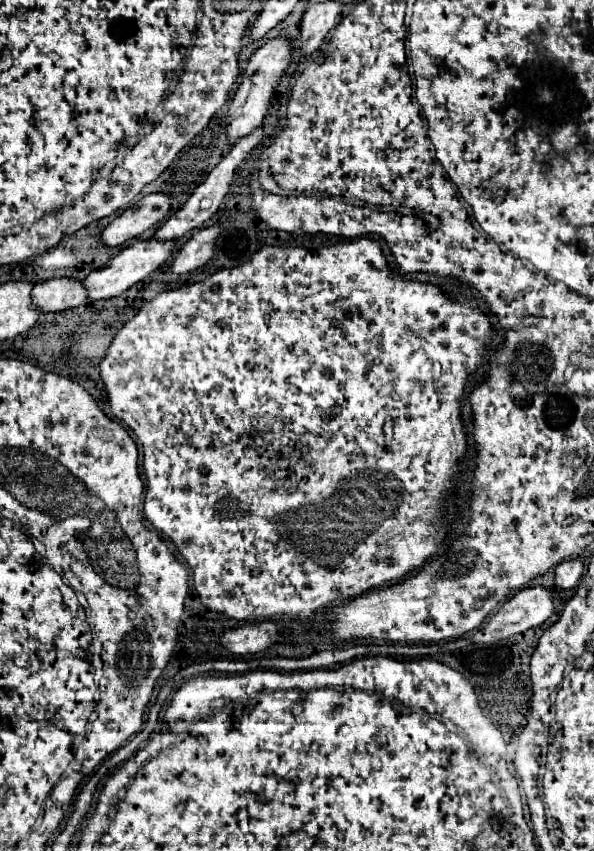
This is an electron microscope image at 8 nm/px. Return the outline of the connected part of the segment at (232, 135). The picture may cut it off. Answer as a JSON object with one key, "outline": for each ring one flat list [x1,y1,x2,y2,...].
{"outline":[[274,37,270,41,266,41,246,63,244,67,244,73,242,73,242,79,240,79,240,85,228,105,228,111,226,111,226,137,228,137,228,145,234,147,238,139,242,139,244,135,248,135,252,129,260,127,262,125,262,119,268,111,268,105,270,105,270,99,274,95,274,89,280,81,280,77,284,75,284,69,288,67,290,63,290,57,292,57,292,47,290,47,290,39,286,37]]}

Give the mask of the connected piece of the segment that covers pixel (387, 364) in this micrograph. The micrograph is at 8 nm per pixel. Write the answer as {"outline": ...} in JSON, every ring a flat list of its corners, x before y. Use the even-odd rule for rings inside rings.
{"outline":[[352,239,318,251,304,247,262,247,240,267,222,269,204,283,164,291,146,303,114,337,108,355,100,363,100,375,114,417,124,421,142,443,148,481,144,515,159,532,176,543,176,549,192,567,194,586,202,603,240,623,298,619,308,625,326,607,348,603,352,597,382,587,382,583,404,579,404,575,440,551,450,521,450,515,442,517,440,505,448,497,454,477,460,475,458,465,466,453,460,399,468,375,482,365,492,337,492,325,478,311,476,301,452,301,436,285,394,277,388,271,380,243,372,239],[388,383,392,383,392,391,382,391],[334,407,340,407,340,411,330,415],[296,449,302,451,302,459,290,467,290,453],[276,467,288,469,290,475,276,479]]}

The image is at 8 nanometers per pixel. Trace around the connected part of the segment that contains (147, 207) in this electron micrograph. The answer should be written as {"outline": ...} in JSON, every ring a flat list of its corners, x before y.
{"outline":[[152,193,136,205,118,215,100,235,104,247,120,247,130,239,140,237,144,231,158,225,170,211,172,199,164,193]]}

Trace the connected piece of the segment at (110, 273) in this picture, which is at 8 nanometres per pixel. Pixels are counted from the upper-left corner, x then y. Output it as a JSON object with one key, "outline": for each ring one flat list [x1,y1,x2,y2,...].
{"outline":[[148,239,148,241,138,241,138,243,122,249,114,259,108,261,108,265,92,271,84,279,84,289,88,291,88,301,100,301,100,299,118,297,126,289,136,285,138,281,146,279,150,273,154,273,172,255,174,243,176,241,154,241,154,239]]}

